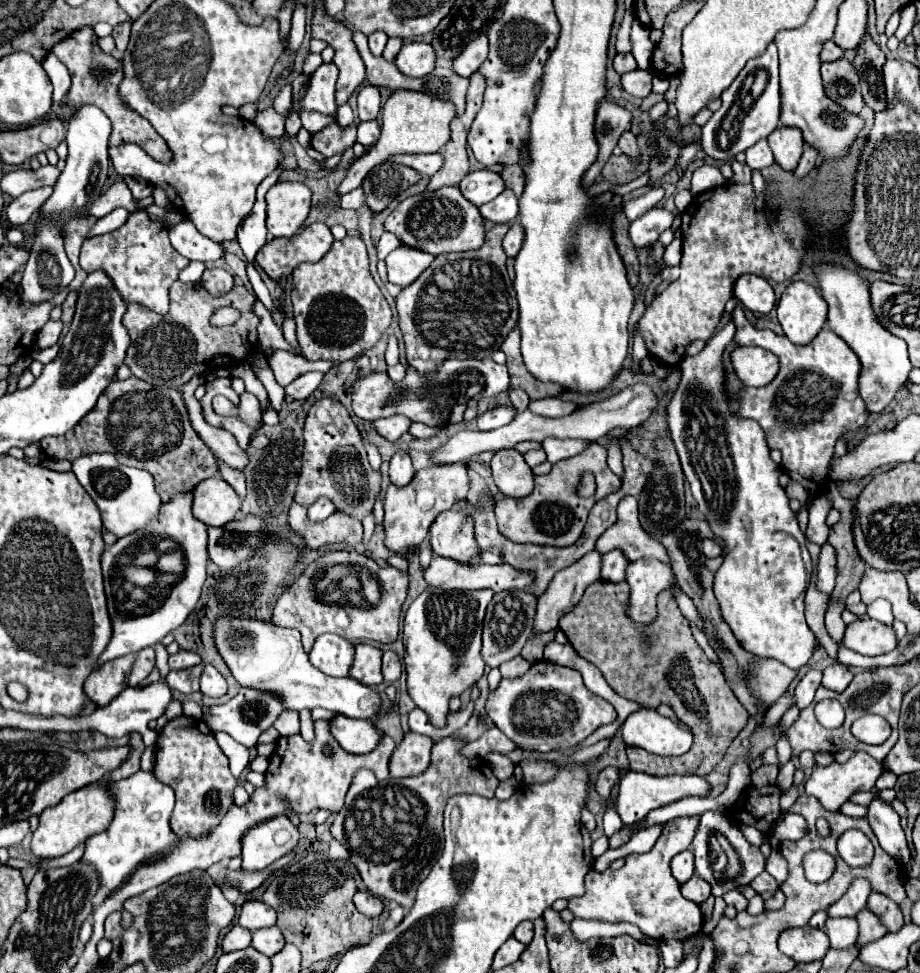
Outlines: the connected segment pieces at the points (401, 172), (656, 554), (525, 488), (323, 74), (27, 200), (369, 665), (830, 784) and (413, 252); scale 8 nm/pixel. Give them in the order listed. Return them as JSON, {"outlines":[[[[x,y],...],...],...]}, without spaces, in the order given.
{"outlines":[[[[394,162],[378,164],[362,184],[364,192],[368,192],[368,208],[372,208],[374,212],[382,212],[412,184],[420,182],[420,178],[422,176],[408,166]]],[[[624,496],[618,504],[618,520],[596,542],[598,552],[610,552],[612,548],[624,548],[624,554],[634,562],[638,558],[656,558],[672,566],[668,550],[648,536],[638,524],[638,501],[634,496]]],[[[498,450],[490,462],[494,482],[504,496],[522,498],[534,488],[534,474],[524,462],[522,454],[512,450]]],[[[322,64],[308,82],[308,92],[302,98],[300,106],[306,110],[316,110],[320,114],[336,114],[336,80],[338,68],[336,64]]],[[[42,186],[38,190],[30,190],[24,192],[22,196],[18,196],[16,200],[12,200],[12,204],[6,208],[6,216],[8,222],[12,226],[24,226],[40,208],[40,204],[44,204],[44,200],[52,194],[52,186]]],[[[356,644],[350,676],[368,686],[380,684],[384,680],[382,670],[380,670],[380,658],[382,658],[380,648],[374,648],[370,644]]],[[[856,752],[846,764],[838,764],[838,762],[832,762],[828,766],[814,766],[812,770],[812,776],[806,780],[804,784],[804,790],[808,796],[814,796],[820,800],[820,804],[830,810],[830,812],[838,812],[840,806],[844,802],[848,802],[848,798],[854,794],[854,792],[868,792],[874,788],[874,782],[878,780],[882,772],[882,764],[876,762],[872,756],[868,756],[866,752]]],[[[398,246],[386,256],[386,266],[388,266],[388,280],[398,286],[408,286],[412,284],[430,264],[434,256],[416,248],[408,246]]]]}

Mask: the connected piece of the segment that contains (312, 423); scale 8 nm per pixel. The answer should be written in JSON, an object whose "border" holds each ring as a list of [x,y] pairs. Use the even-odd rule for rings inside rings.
{"border":[[[320,398],[312,404],[306,422],[304,422],[304,450],[302,466],[298,472],[298,486],[294,500],[308,508],[318,498],[328,498],[334,502],[336,512],[356,516],[364,520],[380,496],[380,472],[372,470],[362,446],[362,436],[358,426],[348,416],[342,404],[332,402],[330,398]]]}

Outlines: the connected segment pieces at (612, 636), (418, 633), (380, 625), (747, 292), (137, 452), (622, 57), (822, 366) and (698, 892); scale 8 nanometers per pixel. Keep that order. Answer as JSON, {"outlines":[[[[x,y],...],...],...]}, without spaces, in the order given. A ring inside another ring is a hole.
{"outlines":[[[[598,580],[596,584],[590,584],[586,588],[578,606],[574,606],[574,610],[570,610],[568,614],[564,614],[560,618],[560,630],[568,636],[570,644],[576,648],[576,652],[582,658],[592,662],[604,674],[606,682],[610,684],[610,688],[618,696],[622,696],[626,700],[632,700],[632,702],[638,702],[642,708],[658,708],[660,704],[668,704],[676,712],[676,716],[692,728],[694,746],[680,758],[661,757],[650,754],[640,747],[628,746],[626,752],[628,752],[628,760],[630,760],[630,770],[644,772],[644,774],[650,774],[650,776],[676,776],[676,774],[678,776],[684,776],[684,774],[706,776],[724,758],[730,742],[746,726],[746,722],[750,718],[750,712],[734,696],[734,692],[728,686],[728,682],[724,680],[724,674],[720,672],[720,668],[708,660],[704,650],[694,640],[690,624],[682,616],[672,590],[660,592],[660,596],[658,596],[658,616],[650,624],[638,624],[638,622],[630,620],[630,616],[626,614],[628,604],[630,604],[630,588],[628,588],[626,582],[614,584],[614,582]],[[642,634],[648,634],[652,638],[650,648],[640,644]]],[[[426,590],[422,592],[408,608],[404,616],[404,664],[408,672],[408,692],[418,708],[422,708],[434,726],[446,724],[448,714],[448,700],[452,696],[462,694],[464,690],[472,688],[484,674],[484,660],[480,658],[482,648],[482,620],[488,602],[492,600],[492,590],[476,590],[476,592],[444,592],[444,590]]],[[[346,550],[328,552],[326,556],[312,562],[302,574],[302,578],[280,596],[280,600],[274,606],[272,622],[276,626],[300,630],[306,652],[310,652],[314,640],[324,632],[338,634],[346,640],[374,640],[374,642],[390,644],[398,638],[398,624],[400,624],[400,610],[402,610],[400,606],[404,604],[408,588],[409,578],[406,572],[398,572],[392,566],[380,568],[376,562],[366,560],[366,556],[358,552],[346,552]],[[362,568],[368,568],[376,576],[378,584],[382,586],[382,600],[374,608],[360,606],[358,602],[358,588],[360,588],[358,572]]],[[[742,274],[734,286],[734,296],[744,304],[744,308],[768,314],[774,306],[774,290],[768,284],[768,280],[754,276],[754,274]]],[[[134,376],[128,380],[112,380],[100,394],[96,406],[70,432],[44,438],[40,446],[50,460],[70,462],[84,454],[110,452],[124,466],[148,470],[156,480],[156,492],[162,502],[168,502],[180,492],[194,490],[198,482],[218,472],[214,454],[190,426],[180,392],[146,384]]],[[[616,54],[614,56],[614,70],[622,76],[626,72],[632,72],[636,70],[636,60],[632,60],[632,54]]],[[[738,302],[734,308],[734,324],[736,324],[736,334],[734,341],[739,346],[760,346],[772,354],[778,356],[780,360],[780,372],[776,378],[762,386],[762,388],[742,388],[738,392],[738,418],[750,418],[760,424],[760,428],[766,434],[768,448],[778,448],[782,452],[782,470],[796,482],[800,482],[810,494],[822,494],[826,490],[826,480],[828,480],[828,470],[834,454],[834,444],[838,436],[844,430],[856,430],[862,426],[868,418],[868,412],[864,408],[864,402],[858,394],[858,374],[860,374],[860,360],[858,356],[848,348],[844,340],[840,340],[838,334],[834,334],[830,328],[822,328],[816,338],[804,346],[792,344],[786,336],[780,336],[768,328],[758,330],[754,328],[746,316],[744,308]],[[844,394],[858,394],[858,406],[846,398]]],[[[692,876],[686,884],[682,884],[682,896],[696,904],[702,904],[710,896],[710,884],[700,876]]]]}

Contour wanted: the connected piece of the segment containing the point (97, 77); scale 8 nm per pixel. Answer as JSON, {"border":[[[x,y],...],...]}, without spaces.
{"border":[[[82,26],[78,30],[74,30],[72,34],[68,34],[64,40],[60,40],[58,44],[54,44],[54,56],[68,68],[70,78],[72,78],[72,86],[66,94],[66,104],[72,112],[76,112],[76,108],[82,108],[86,104],[98,106],[112,122],[112,134],[110,134],[110,146],[122,146],[122,144],[138,144],[148,156],[152,156],[154,160],[162,162],[162,164],[170,164],[172,160],[172,152],[168,148],[168,144],[162,140],[162,136],[152,128],[152,124],[138,116],[122,98],[120,98],[120,82],[124,78],[122,72],[122,60],[118,60],[112,54],[106,54],[100,50],[98,46],[98,36],[94,34],[92,26]]]}

